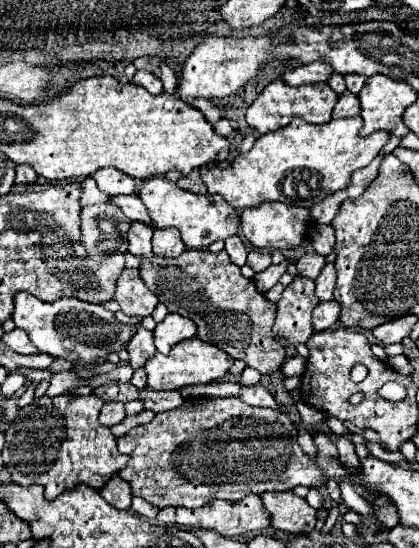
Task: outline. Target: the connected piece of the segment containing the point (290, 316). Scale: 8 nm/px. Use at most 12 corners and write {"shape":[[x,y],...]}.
{"shape":[[296,277],[282,291],[274,333],[306,343],[320,303],[314,281]]}

